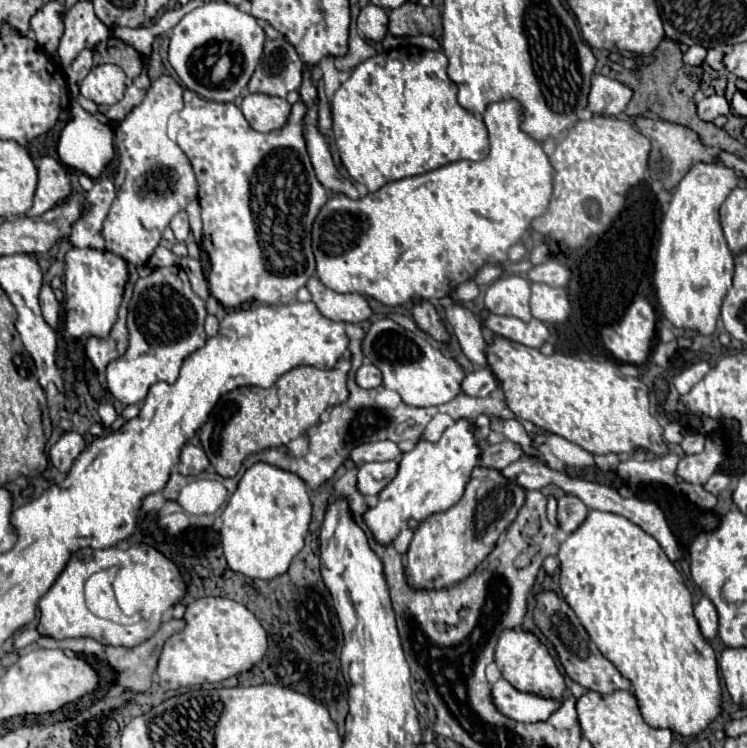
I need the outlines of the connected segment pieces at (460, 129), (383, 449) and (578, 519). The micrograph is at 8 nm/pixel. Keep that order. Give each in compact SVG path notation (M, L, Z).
M399 46L393 50L387 50L383 54L373 56L373 60L365 60L359 66L355 66L355 70L349 74L349 78L337 88L335 96L333 96L333 104L331 104L331 118L333 118L333 134L335 134L335 144L339 148L341 160L347 168L347 172L359 182L365 184L369 188L369 192L379 190L385 182L389 180L401 180L407 176L415 176L415 174L423 174L427 170L433 170L437 166L443 166L447 162L455 162L455 160L483 160L489 154L489 138L487 138L487 128L485 122L471 114L469 110L465 110L459 102L457 102L457 84L449 80L447 76L447 58L441 50L433 52L433 50L423 50L417 46Z
M383 440L383 442L369 442L361 444L351 452L351 460L355 464L365 462L385 462L385 460L397 460L401 456L401 450L395 442Z
M563 496L559 498L559 510L557 510L557 520L559 520L559 528L565 534L575 532L581 522L587 518L589 508L577 498L577 496Z

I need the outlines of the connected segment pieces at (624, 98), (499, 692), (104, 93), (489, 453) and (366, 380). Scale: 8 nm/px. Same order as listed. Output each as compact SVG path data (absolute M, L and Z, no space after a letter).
M593 74L591 78L591 92L587 98L587 108L593 114L603 116L617 116L625 110L633 96L633 90L613 78Z
M497 680L491 688L493 704L497 710L517 722L539 722L547 720L551 712L559 708L559 700L547 700L535 694L515 690L507 680Z
M115 64L95 66L79 86L81 94L95 104L113 106L125 94L125 74Z
M503 440L499 444L489 444L481 454L479 454L479 466L483 468L495 468L501 470L507 464L519 460L523 456L521 446L513 444L511 440Z
M365 362L357 374L355 374L355 382L361 386L361 388L379 388L383 384L383 376L379 372L379 368L375 368L373 364Z

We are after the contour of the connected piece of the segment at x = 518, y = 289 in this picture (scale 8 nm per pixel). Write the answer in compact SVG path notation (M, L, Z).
M501 276L485 292L485 308L491 314L515 316L521 320L531 320L529 310L531 284L523 276Z

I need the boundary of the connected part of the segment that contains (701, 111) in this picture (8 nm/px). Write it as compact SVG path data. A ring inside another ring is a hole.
M709 96L709 98L703 98L697 102L697 114L701 120L707 120L707 122L715 120L721 114L727 116L729 110L731 110L731 106L725 100L725 96Z

